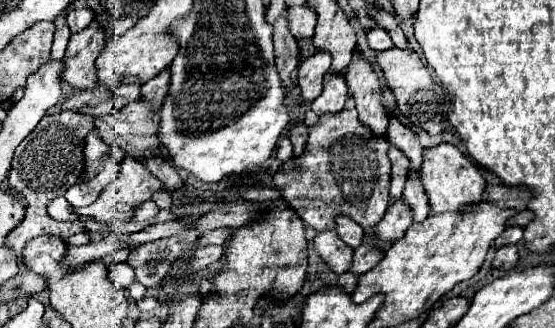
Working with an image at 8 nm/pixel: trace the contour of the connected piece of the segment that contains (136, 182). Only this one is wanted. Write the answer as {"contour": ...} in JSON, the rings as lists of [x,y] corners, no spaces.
{"contour":[[[126,155],[122,159],[120,165],[120,175],[100,193],[100,197],[96,199],[96,203],[76,209],[78,215],[90,215],[96,221],[104,221],[104,223],[114,223],[114,221],[130,221],[132,219],[132,211],[146,199],[152,199],[152,191],[156,189],[164,189],[162,183],[158,181],[158,177],[146,167],[144,159],[132,159],[132,155]]]}

